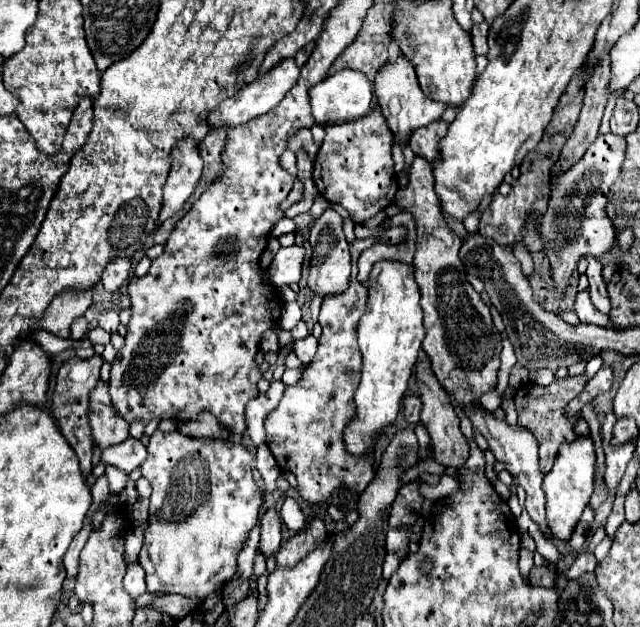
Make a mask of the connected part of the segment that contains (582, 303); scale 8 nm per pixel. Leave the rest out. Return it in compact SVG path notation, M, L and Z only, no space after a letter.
M588 290L578 292L578 296L576 296L576 304L574 304L574 310L576 310L580 322L586 322L586 324L590 322L590 324L596 324L596 326L608 326L608 320L610 320L610 318L608 318L606 314L600 314L600 312L592 306Z

